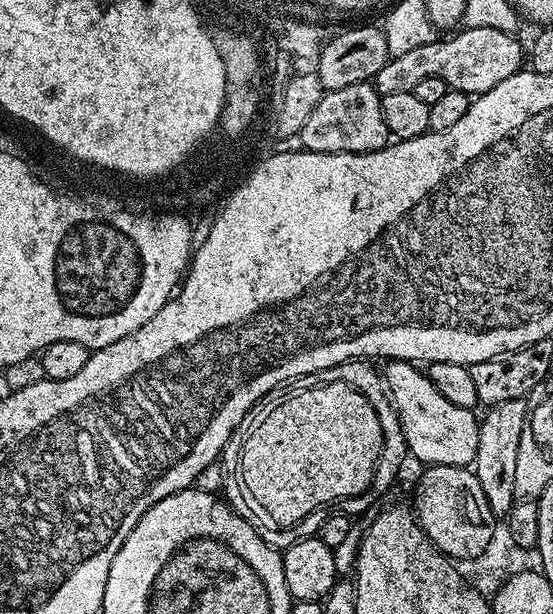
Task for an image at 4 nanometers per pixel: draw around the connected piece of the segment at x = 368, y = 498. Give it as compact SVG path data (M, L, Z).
M366 358L357 360L345 360L343 364L337 364L331 368L320 370L316 374L316 380L319 384L326 383L346 383L350 387L354 387L371 403L375 408L376 414L379 416L380 430L383 432L382 450L378 456L378 462L375 466L374 476L371 478L369 486L360 494L354 494L351 497L344 497L340 500L340 510L348 517L356 517L364 510L375 507L379 502L378 499L389 490L394 484L394 479L398 476L398 471L402 468L402 459L407 459L406 439L402 433L402 427L398 421L398 416L394 412L394 406L390 403L387 393L384 391L384 380L378 372L373 368L371 361Z

